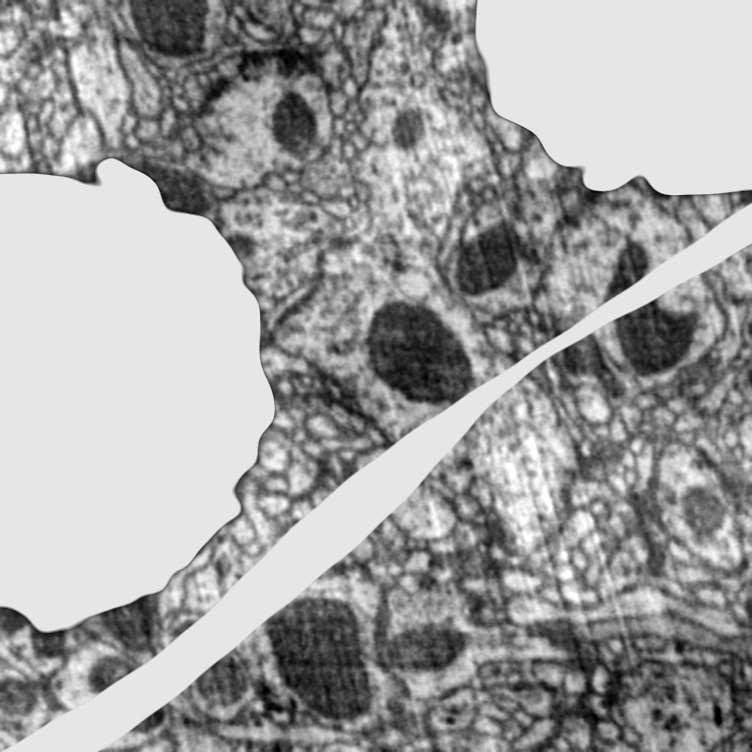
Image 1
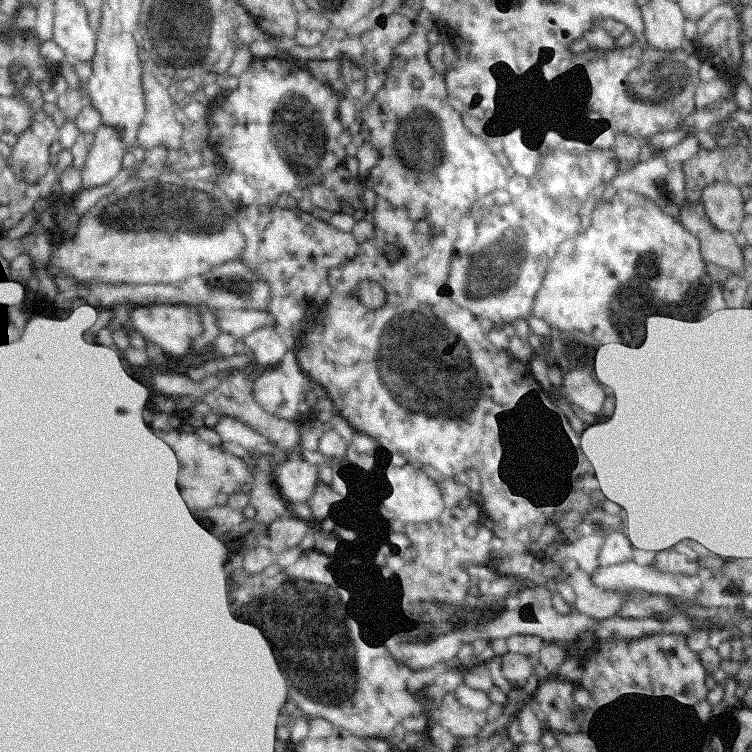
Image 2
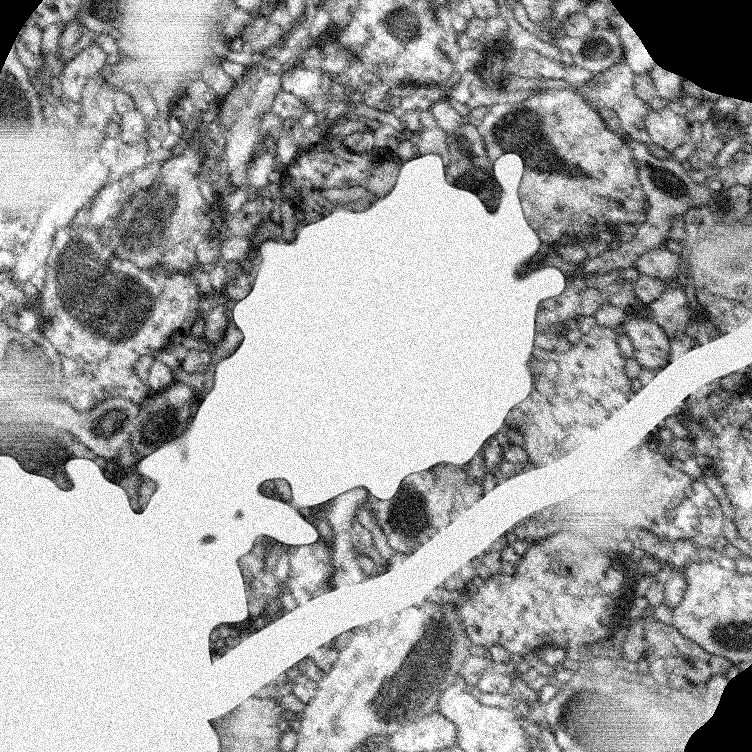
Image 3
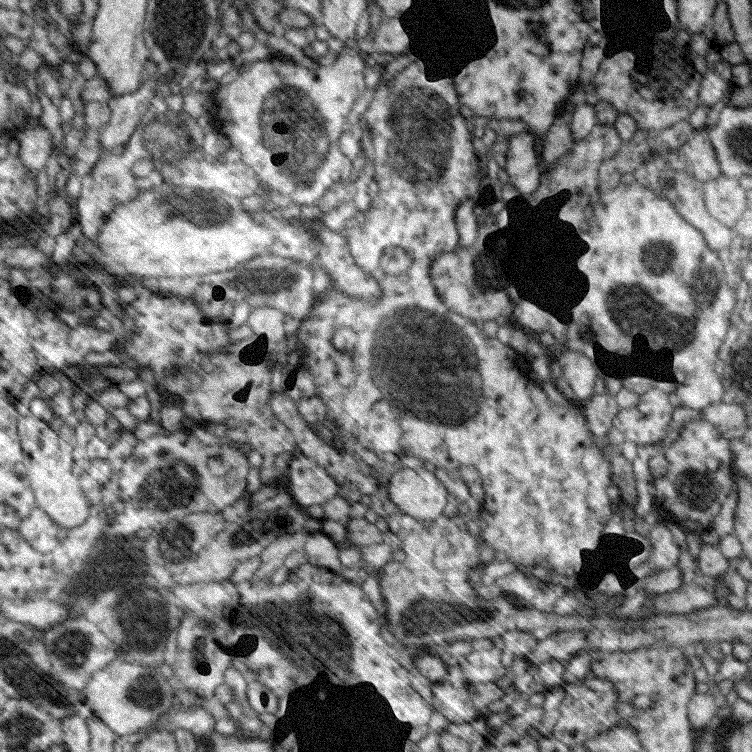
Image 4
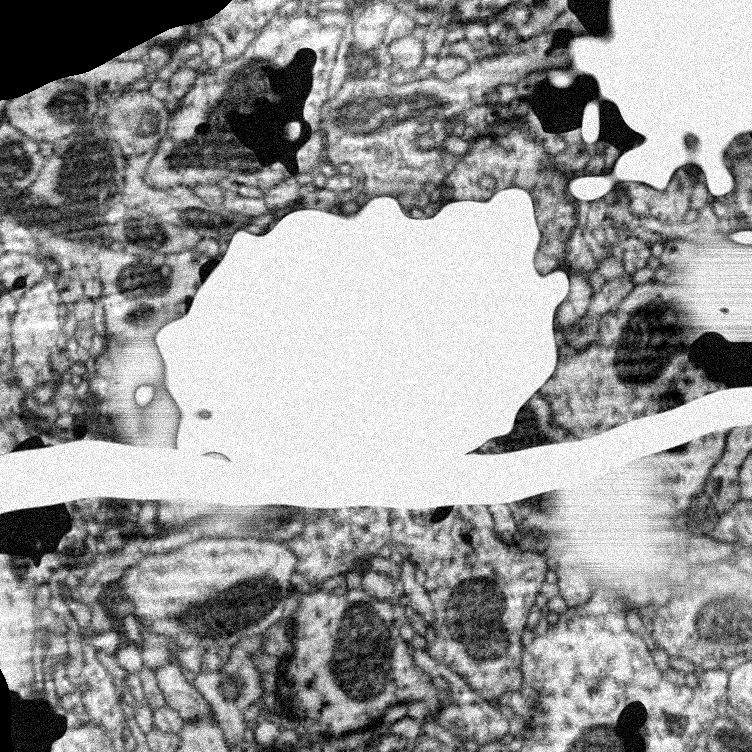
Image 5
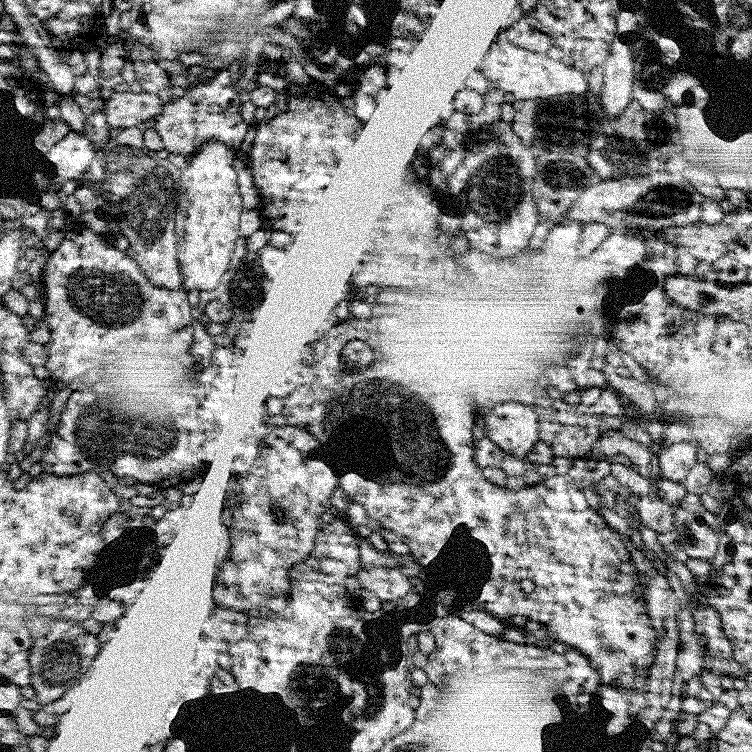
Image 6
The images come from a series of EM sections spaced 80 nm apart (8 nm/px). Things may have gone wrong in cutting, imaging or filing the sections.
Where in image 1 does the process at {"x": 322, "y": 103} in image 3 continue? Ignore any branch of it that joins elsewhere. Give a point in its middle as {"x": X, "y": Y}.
{"x": 623, "y": 571}

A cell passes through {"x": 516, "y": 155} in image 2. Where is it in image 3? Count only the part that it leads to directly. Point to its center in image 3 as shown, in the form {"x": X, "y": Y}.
{"x": 650, "y": 349}

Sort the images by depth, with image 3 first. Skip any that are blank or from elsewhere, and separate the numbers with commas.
3, 1, 2, 5, 4, 6

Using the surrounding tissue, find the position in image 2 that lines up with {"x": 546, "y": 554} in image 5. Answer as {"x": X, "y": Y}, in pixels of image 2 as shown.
{"x": 500, "y": 185}

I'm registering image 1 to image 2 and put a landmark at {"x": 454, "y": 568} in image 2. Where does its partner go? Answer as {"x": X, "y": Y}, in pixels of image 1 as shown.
{"x": 469, "y": 588}

